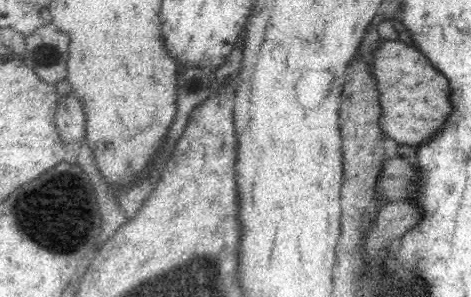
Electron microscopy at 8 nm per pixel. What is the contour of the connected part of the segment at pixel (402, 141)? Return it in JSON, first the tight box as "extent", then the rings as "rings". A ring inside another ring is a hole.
{"extent":[373,39,451,146],"rings":[[[400,39],[381,40],[381,47],[373,55],[375,89],[379,98],[379,128],[384,139],[393,140],[398,145],[417,146],[435,135],[447,115],[451,113],[449,102],[449,82],[431,62],[415,47]]]}

